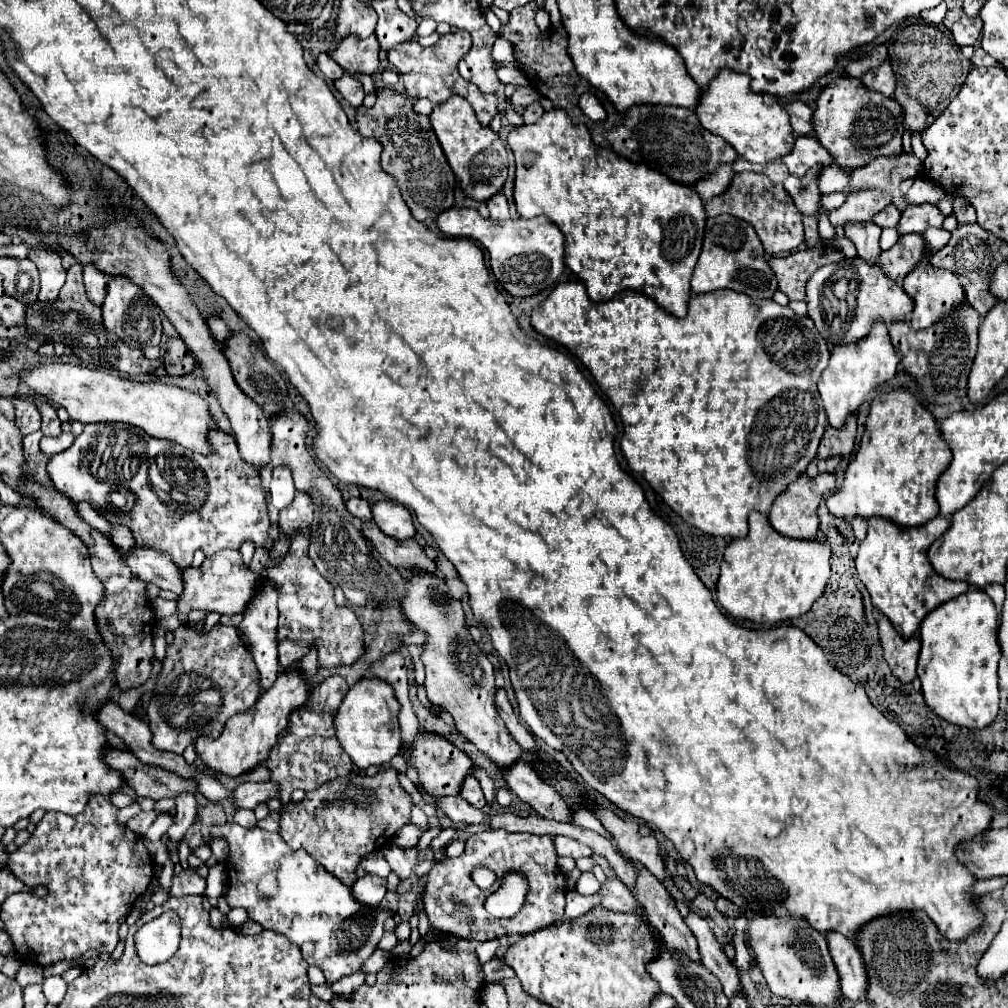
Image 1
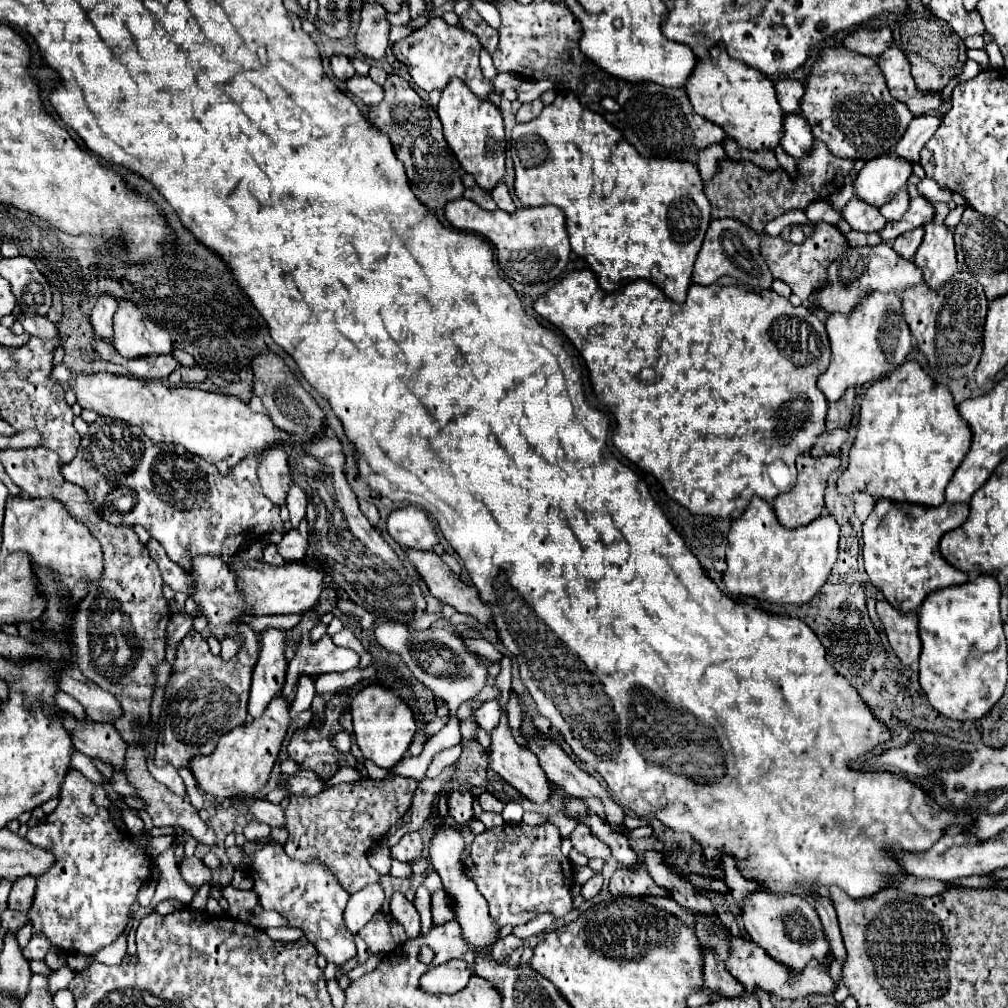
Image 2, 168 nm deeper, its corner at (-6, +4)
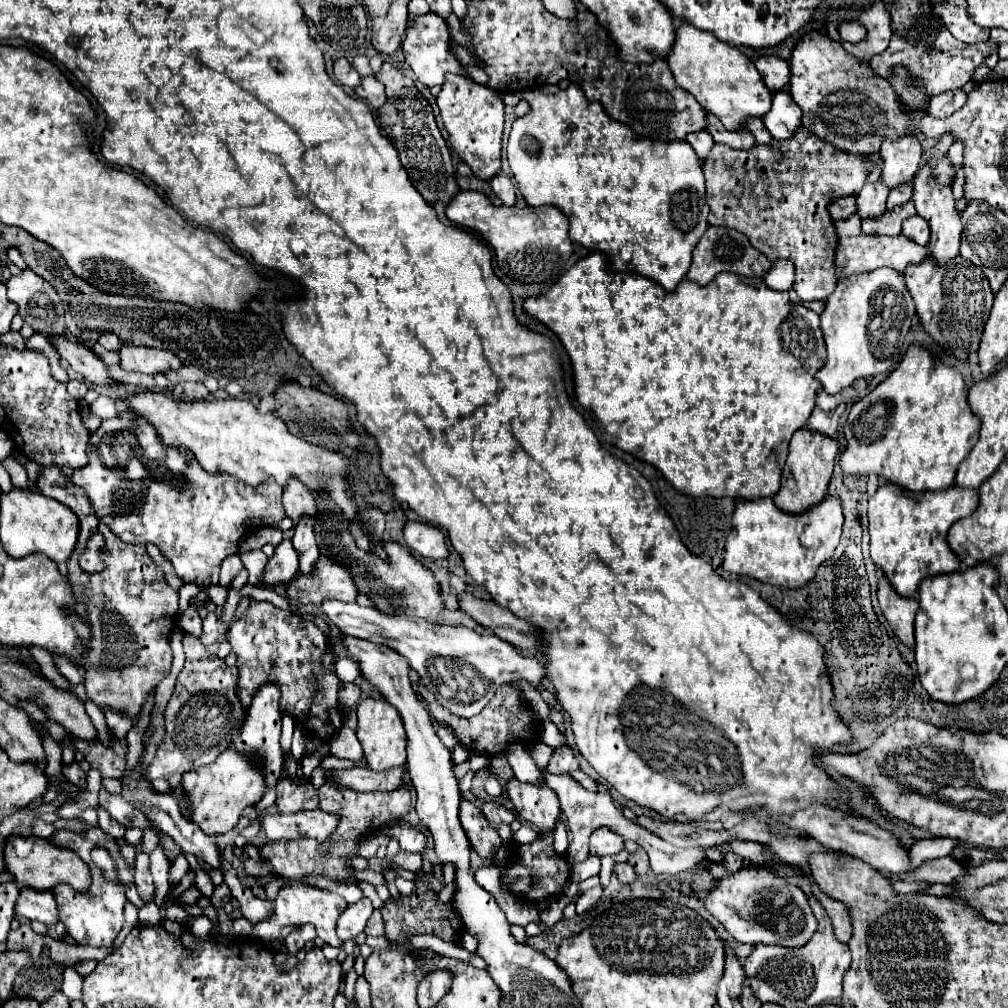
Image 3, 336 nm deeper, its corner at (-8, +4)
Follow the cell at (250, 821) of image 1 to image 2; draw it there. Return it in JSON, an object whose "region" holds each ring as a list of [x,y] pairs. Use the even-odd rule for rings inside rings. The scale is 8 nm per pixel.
{"region":[[[251,819],[245,829],[243,829],[243,835],[247,837],[247,841],[253,841],[253,839],[261,839],[261,837],[267,837],[271,831],[271,827],[267,827],[267,823],[259,823],[259,819]]]}

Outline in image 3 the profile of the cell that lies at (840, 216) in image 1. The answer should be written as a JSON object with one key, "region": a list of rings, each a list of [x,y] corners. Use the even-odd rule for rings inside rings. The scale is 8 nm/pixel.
{"region":[[[909,133],[897,139],[885,139],[879,155],[883,157],[881,179],[889,189],[893,189],[901,183],[913,181],[913,175],[921,167],[923,147],[915,133]]]}

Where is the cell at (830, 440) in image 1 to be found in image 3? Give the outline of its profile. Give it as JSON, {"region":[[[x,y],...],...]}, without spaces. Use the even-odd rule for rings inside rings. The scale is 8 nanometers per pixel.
{"region":[[[819,389],[815,401],[817,401],[817,405],[819,405],[823,411],[833,411],[839,403],[845,403],[847,399],[845,399],[843,393],[839,393],[839,395],[829,395],[829,393],[825,393],[823,389]]]}

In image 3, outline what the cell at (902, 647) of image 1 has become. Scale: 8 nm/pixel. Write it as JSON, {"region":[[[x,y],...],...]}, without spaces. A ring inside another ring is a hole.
{"region":[[[883,575],[879,579],[879,605],[883,615],[887,617],[889,625],[893,627],[895,635],[909,647],[913,647],[915,637],[913,637],[913,621],[915,621],[915,613],[919,609],[919,603],[915,597],[901,597],[897,595],[897,591],[893,591],[889,579]]]}

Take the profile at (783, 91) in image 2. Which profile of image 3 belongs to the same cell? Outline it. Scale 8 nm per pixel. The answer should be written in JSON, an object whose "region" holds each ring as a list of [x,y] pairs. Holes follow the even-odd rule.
{"region":[[[761,55],[761,57],[755,57],[753,63],[771,91],[787,89],[787,81],[789,81],[787,61],[783,61],[779,55]]]}

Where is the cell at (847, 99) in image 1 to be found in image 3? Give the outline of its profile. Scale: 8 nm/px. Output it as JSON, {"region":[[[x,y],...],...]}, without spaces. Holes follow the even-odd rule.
{"region":[[[817,31],[803,35],[791,53],[789,67],[789,93],[803,111],[801,125],[813,131],[819,139],[825,139],[827,143],[833,143],[835,147],[841,147],[849,153],[879,153],[883,139],[897,139],[905,133],[919,133],[919,129],[909,123],[909,115],[901,111],[901,103],[897,101],[891,85],[875,75],[867,61],[849,55],[841,43],[829,39],[827,35]]]}

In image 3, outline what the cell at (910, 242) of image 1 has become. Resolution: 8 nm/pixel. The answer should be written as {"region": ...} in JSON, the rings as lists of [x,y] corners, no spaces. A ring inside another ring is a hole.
{"region":[[[913,215],[911,219],[905,219],[905,223],[903,223],[903,235],[909,237],[909,239],[913,239],[919,245],[927,245],[929,235],[931,235],[929,223],[925,223],[925,219],[921,219],[919,215]]]}

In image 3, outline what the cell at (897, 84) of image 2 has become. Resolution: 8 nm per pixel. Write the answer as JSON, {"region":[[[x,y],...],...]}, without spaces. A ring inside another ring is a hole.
{"region":[[[939,23],[937,31],[935,33],[929,33],[929,35],[923,35],[923,37],[917,37],[917,39],[907,39],[907,37],[901,37],[901,35],[893,35],[889,47],[881,53],[881,55],[875,55],[871,61],[869,61],[869,67],[873,69],[873,73],[881,75],[881,77],[889,77],[891,75],[891,65],[895,63],[901,63],[905,65],[913,75],[917,75],[921,81],[923,81],[923,89],[927,91],[929,97],[937,95],[937,93],[943,93],[943,91],[953,91],[953,89],[959,89],[963,87],[967,81],[971,81],[975,69],[991,55],[997,51],[997,43],[993,41],[985,41],[985,43],[977,43],[977,45],[965,45],[961,41],[957,41],[945,25]],[[929,43],[939,43],[939,47],[931,47]]]}

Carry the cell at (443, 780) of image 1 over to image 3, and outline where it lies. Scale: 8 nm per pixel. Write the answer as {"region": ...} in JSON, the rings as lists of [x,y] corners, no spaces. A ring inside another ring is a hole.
{"region":[[[471,801],[461,803],[459,817],[461,817],[461,825],[471,841],[473,851],[477,851],[481,859],[493,863],[495,851],[503,845],[501,837],[497,835],[497,829],[489,827],[489,821],[481,813],[481,809]]]}

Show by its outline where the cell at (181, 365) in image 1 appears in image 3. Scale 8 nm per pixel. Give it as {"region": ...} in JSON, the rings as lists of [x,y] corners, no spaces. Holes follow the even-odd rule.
{"region":[[[185,381],[185,383],[179,383],[173,389],[173,397],[181,399],[181,401],[197,401],[197,399],[207,399],[209,391],[207,391],[207,387],[203,383]]]}

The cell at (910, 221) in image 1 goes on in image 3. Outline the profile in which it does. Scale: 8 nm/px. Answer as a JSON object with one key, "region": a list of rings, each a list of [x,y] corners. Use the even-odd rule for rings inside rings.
{"region":[[[905,203],[901,207],[895,207],[893,211],[887,211],[885,215],[881,215],[881,219],[871,219],[871,221],[863,221],[863,229],[861,233],[865,235],[899,235],[901,233],[901,223],[903,219],[915,215],[915,207],[913,203]]]}

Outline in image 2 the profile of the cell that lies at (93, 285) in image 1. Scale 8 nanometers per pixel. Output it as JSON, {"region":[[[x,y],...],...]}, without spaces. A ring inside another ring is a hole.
{"region":[[[99,295],[93,313],[91,313],[91,325],[95,329],[95,335],[105,339],[113,337],[113,315],[117,311],[117,299],[111,299],[111,295]]]}

